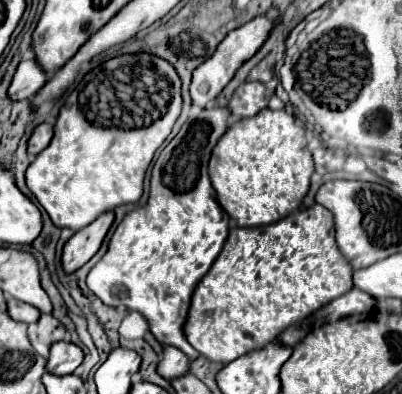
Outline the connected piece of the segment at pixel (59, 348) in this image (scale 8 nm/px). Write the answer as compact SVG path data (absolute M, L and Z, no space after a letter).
M58 341L50 349L46 371L54 375L70 375L82 363L82 359L84 359L84 353L78 345L68 341Z

